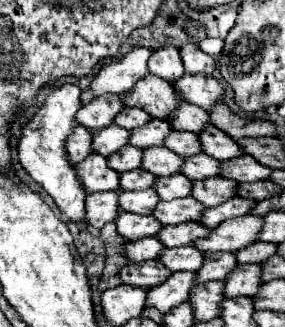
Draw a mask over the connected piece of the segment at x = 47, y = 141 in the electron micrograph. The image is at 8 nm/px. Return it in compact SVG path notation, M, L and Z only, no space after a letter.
M62 84L62 86L54 88L46 96L42 108L22 126L20 138L18 138L18 160L20 160L22 168L38 184L42 184L42 188L54 198L60 212L64 212L74 222L80 222L84 218L86 192L84 192L82 184L76 178L76 170L68 162L64 142L76 126L74 116L82 106L80 104L80 94L82 94L82 90L76 84Z

